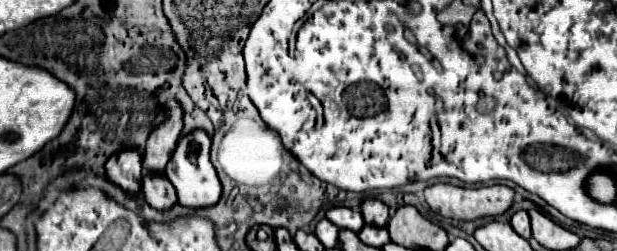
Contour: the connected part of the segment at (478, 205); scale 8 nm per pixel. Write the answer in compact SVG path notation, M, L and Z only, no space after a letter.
M433 184L425 188L429 208L445 218L475 220L503 214L513 204L513 190L503 184L481 188L459 188L451 184Z

